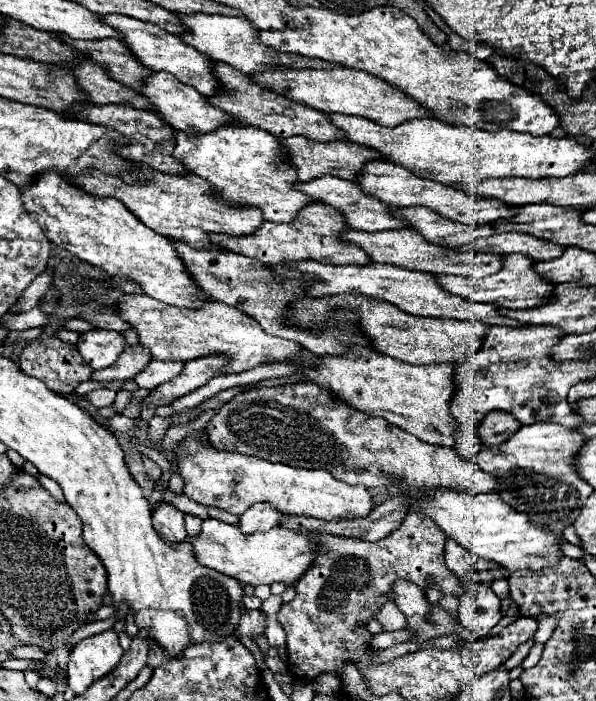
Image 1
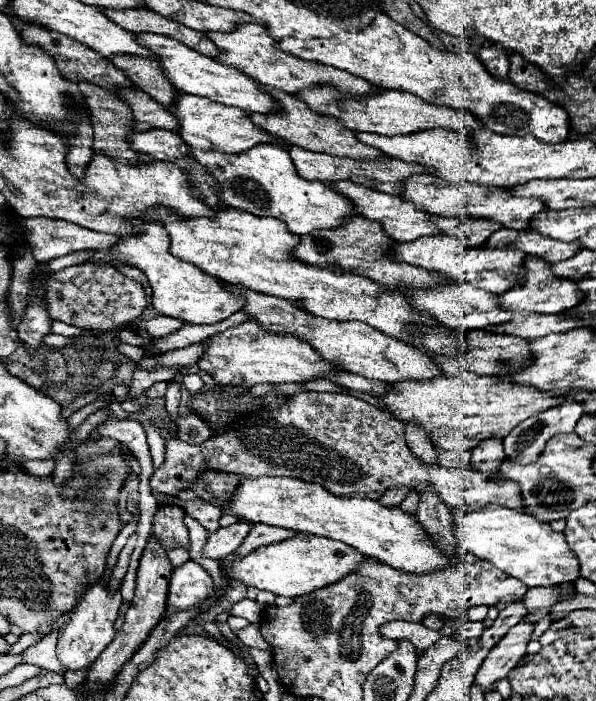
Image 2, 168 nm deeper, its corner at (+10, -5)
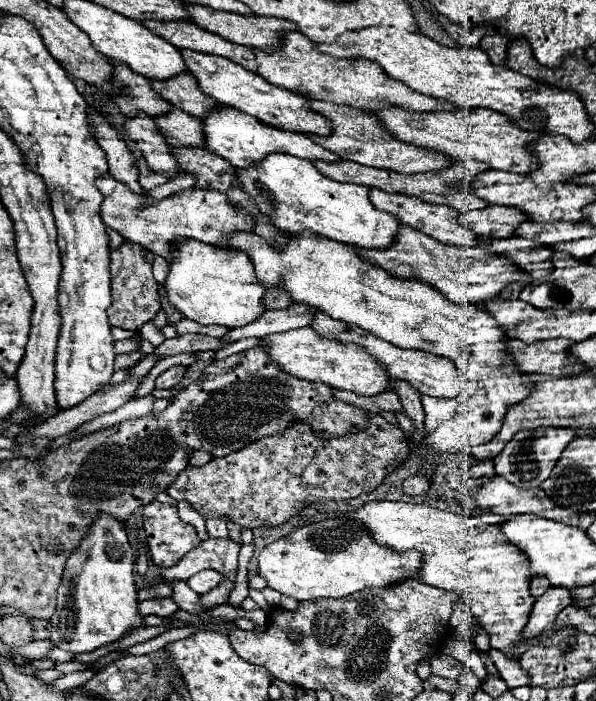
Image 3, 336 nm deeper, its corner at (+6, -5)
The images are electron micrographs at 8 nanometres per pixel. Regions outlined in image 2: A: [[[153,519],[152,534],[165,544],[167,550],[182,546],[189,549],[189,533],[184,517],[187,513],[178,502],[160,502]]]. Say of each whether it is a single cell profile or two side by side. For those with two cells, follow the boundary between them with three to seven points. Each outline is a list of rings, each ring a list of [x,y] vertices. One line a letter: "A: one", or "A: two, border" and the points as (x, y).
A: one

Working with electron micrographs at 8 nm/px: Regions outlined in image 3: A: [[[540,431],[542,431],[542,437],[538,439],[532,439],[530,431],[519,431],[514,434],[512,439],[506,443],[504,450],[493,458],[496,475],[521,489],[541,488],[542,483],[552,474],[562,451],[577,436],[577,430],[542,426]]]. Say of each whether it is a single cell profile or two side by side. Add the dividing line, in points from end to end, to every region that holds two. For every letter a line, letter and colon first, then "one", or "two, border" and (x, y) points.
A: one

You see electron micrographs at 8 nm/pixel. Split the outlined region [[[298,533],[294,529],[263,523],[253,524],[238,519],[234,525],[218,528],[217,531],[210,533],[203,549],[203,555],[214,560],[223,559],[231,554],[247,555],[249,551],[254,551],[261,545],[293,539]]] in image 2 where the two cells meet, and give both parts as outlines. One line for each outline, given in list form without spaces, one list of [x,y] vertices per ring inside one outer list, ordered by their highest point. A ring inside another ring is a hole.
[[[238,519],[238,522],[234,525],[218,528],[217,531],[211,532],[203,549],[204,557],[220,560],[228,555],[235,554],[246,536],[249,535],[252,527],[252,522]]]
[[[263,523],[253,524],[252,529],[241,547],[235,551],[238,555],[247,555],[249,551],[258,549],[261,545],[270,545],[270,543],[279,543],[285,539],[293,539],[298,535],[298,531],[294,529],[286,529],[273,525],[265,525]]]

